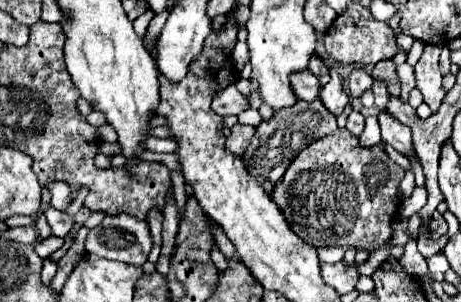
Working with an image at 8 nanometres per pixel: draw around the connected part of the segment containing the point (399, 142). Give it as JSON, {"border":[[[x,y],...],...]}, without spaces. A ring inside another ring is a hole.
{"border":[[[379,112],[379,124],[381,124],[381,134],[383,134],[383,142],[385,144],[391,144],[397,152],[401,152],[407,158],[417,160],[413,138],[411,138],[411,130],[405,124],[397,122],[387,112]]]}

